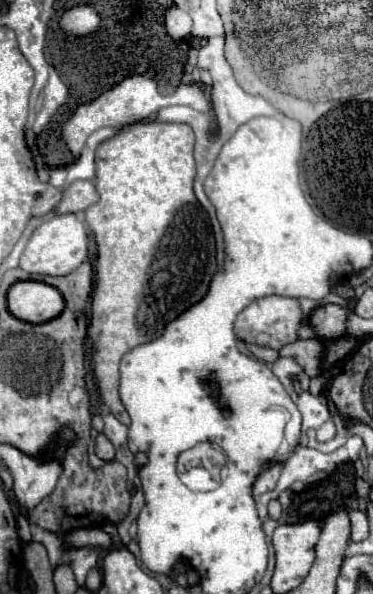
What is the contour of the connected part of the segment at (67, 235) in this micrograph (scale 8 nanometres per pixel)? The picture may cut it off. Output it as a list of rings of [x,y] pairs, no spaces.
[[[52,215],[32,233],[32,237],[20,257],[20,267],[26,273],[62,277],[62,275],[72,273],[86,259],[88,259],[88,229],[86,229],[86,225],[82,221],[78,221],[76,215]]]

